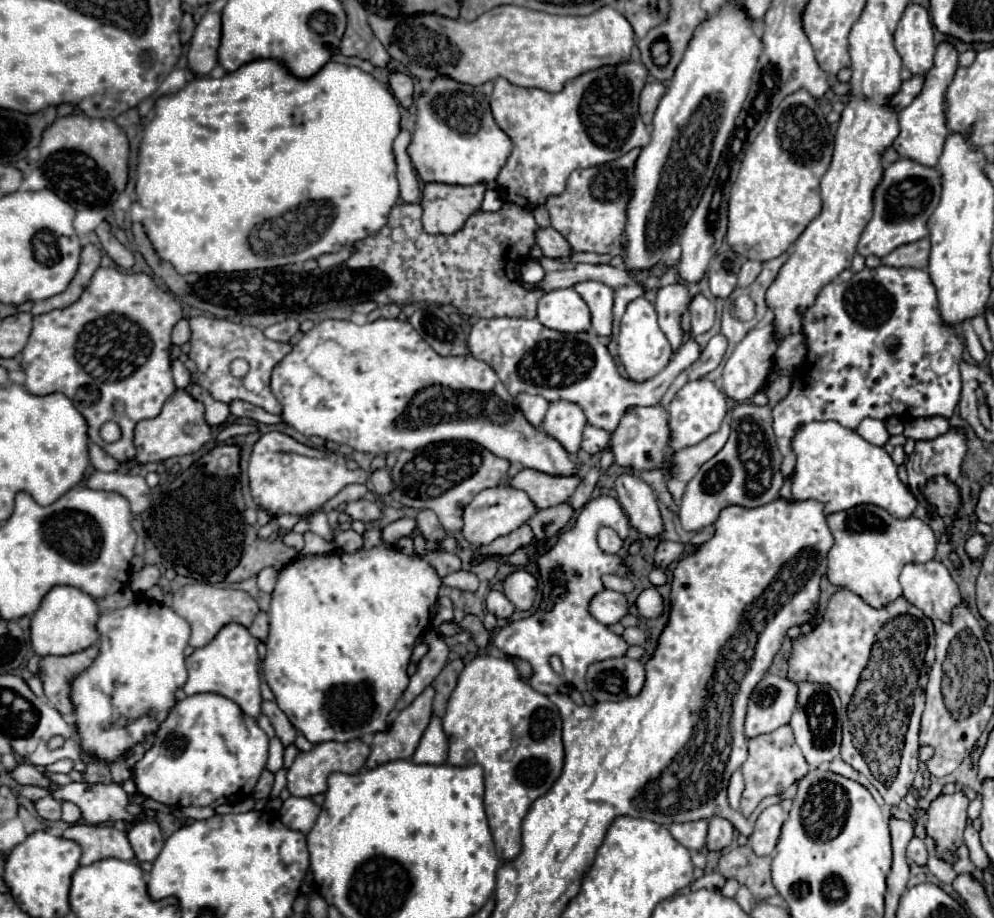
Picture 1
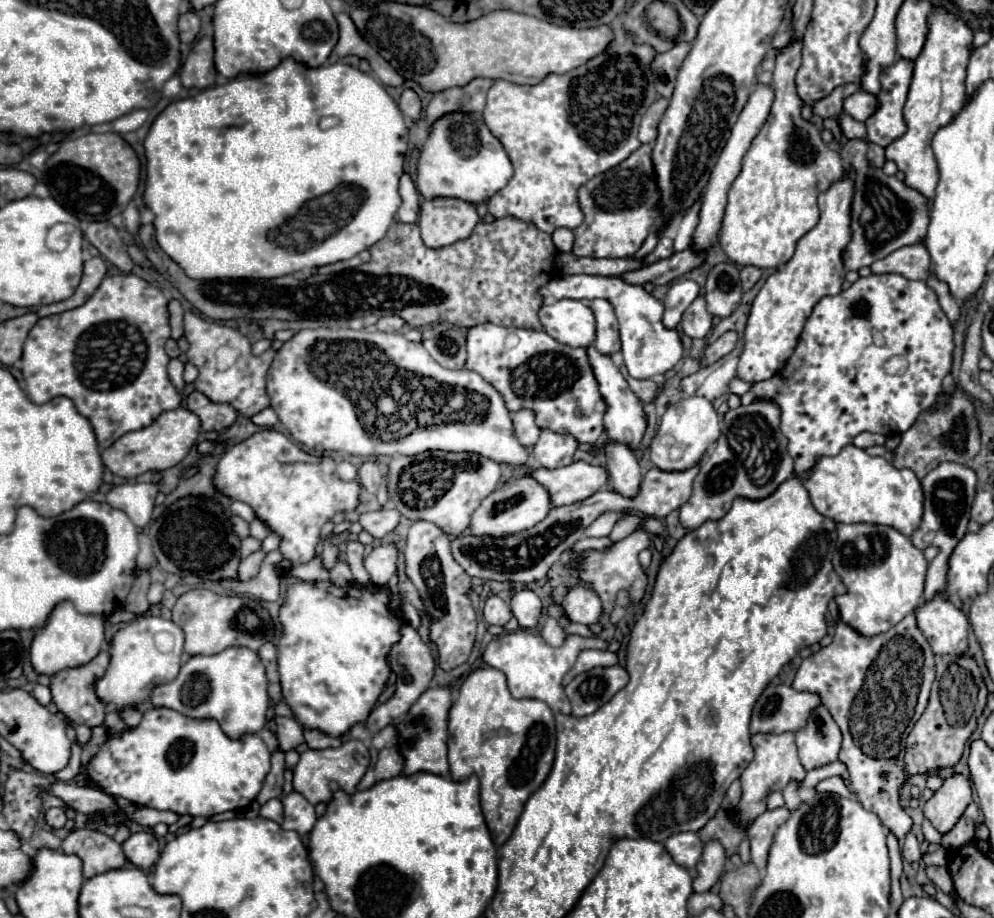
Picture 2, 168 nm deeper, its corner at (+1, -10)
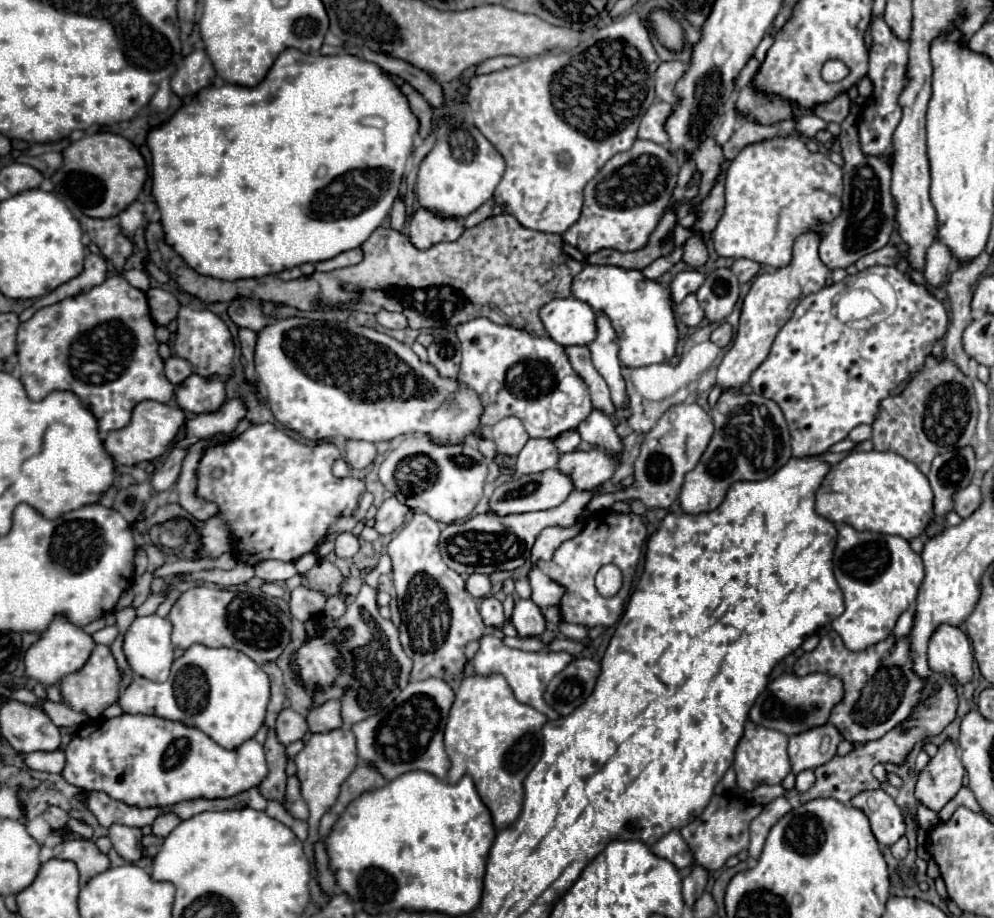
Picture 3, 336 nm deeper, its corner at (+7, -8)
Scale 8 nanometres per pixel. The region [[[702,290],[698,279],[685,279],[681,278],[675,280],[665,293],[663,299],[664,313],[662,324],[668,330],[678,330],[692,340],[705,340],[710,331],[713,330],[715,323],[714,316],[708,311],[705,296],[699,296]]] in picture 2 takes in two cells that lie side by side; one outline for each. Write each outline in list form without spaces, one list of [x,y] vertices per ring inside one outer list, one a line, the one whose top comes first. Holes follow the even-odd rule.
[[[681,278],[669,286],[662,301],[664,305],[662,324],[666,329],[680,329],[679,323],[681,323],[684,311],[699,296],[701,290],[702,287],[696,278],[690,280]]]
[[[698,296],[684,311],[679,331],[692,340],[705,340],[715,323],[714,316],[708,311],[705,296]]]

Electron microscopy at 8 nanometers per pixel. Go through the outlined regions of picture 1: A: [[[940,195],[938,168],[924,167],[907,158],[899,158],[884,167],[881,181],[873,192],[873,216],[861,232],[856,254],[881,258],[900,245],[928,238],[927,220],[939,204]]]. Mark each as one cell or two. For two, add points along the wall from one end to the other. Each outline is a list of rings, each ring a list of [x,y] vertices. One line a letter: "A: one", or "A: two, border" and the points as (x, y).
A: one

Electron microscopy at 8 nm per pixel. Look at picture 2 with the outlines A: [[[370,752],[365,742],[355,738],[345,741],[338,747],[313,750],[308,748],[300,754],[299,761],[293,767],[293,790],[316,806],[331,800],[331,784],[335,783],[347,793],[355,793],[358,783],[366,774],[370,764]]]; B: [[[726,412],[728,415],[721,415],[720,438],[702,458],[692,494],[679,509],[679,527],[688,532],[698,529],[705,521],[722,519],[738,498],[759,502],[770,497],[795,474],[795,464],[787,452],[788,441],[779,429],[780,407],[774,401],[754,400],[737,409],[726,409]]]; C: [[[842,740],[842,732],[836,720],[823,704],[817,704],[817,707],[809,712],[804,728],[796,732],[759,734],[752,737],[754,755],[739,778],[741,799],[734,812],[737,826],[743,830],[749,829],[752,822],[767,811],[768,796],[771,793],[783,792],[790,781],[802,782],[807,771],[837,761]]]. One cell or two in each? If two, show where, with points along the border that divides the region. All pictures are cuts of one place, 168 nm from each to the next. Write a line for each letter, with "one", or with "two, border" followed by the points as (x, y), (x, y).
A: one
B: one
C: two, border (795, 732), (794, 742), (797, 757), (806, 771)

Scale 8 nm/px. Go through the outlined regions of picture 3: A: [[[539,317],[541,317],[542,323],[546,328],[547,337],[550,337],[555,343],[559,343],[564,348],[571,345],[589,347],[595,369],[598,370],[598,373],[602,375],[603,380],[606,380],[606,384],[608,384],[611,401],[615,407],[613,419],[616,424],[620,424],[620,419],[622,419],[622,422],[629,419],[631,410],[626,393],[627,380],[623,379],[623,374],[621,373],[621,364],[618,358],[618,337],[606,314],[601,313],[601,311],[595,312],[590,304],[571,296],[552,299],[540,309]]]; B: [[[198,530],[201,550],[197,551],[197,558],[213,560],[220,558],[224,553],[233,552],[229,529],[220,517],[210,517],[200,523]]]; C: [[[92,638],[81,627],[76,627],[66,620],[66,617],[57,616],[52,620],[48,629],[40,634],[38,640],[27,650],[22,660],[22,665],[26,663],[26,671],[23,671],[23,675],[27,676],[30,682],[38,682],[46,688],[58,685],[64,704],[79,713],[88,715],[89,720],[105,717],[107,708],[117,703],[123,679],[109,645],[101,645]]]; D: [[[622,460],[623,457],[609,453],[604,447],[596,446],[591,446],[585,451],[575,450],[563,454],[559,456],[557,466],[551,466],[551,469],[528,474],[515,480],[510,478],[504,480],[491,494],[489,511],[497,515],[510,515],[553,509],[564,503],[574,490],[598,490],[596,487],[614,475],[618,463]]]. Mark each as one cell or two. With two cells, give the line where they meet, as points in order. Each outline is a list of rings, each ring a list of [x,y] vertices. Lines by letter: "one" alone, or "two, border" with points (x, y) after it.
A: two, border (597, 312), (595, 321), (596, 335), (586, 345)
B: one
C: two, border (97, 643), (85, 663), (78, 670), (70, 672), (57, 684)
D: two, border (556, 466), (570, 477), (576, 489)

